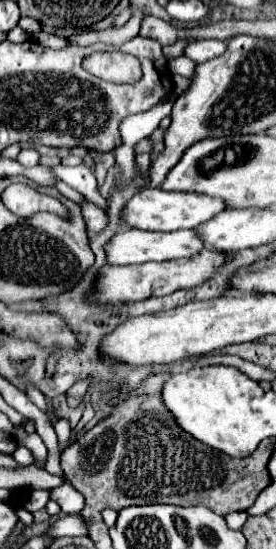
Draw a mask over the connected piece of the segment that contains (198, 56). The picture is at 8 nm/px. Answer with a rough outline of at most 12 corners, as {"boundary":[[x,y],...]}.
{"boundary":[[221,40],[191,42],[183,56],[205,62],[225,50]]}

